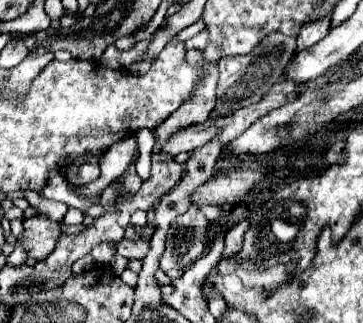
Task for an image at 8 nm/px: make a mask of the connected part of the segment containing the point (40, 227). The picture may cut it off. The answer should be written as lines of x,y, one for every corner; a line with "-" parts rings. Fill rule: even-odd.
38,214
24,220
22,242
28,254
40,260
42,256
48,256
56,248
60,234
62,234
62,222
54,222
46,214

